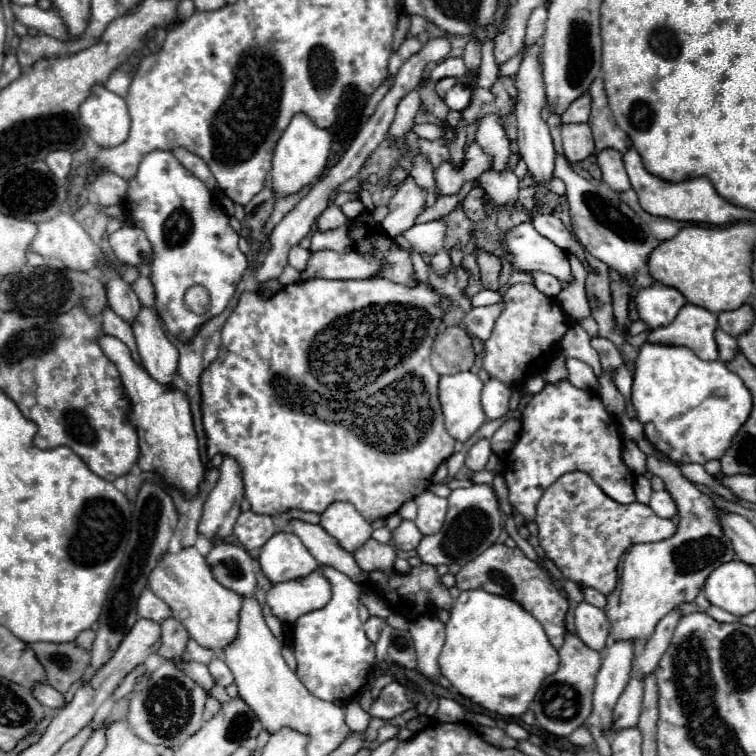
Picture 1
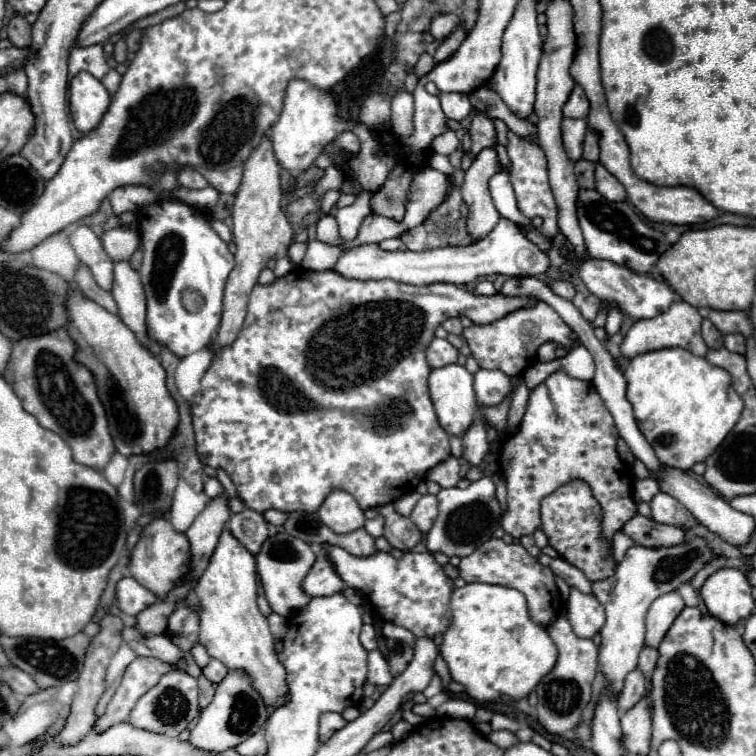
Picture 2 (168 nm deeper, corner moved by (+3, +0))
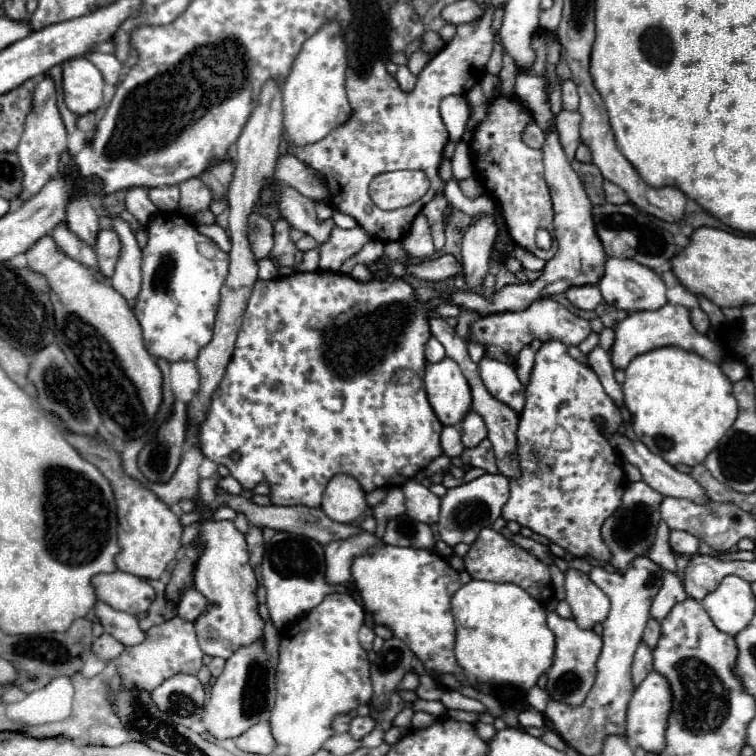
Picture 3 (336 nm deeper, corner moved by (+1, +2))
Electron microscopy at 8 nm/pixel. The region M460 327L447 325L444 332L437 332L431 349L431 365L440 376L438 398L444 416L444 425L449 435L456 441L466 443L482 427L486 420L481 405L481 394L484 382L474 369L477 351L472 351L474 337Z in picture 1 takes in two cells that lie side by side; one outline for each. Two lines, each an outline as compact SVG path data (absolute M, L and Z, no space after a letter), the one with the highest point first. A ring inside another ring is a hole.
M459 324L460 327L451 327L447 325L444 332L437 332L434 338L434 344L431 349L431 365L438 375L448 375L458 372L464 372L474 369L475 357L477 351L472 351L472 341L475 343L474 337Z
M474 370L440 376L438 398L444 416L444 425L449 435L462 444L471 439L487 421L481 405L483 386L484 382Z

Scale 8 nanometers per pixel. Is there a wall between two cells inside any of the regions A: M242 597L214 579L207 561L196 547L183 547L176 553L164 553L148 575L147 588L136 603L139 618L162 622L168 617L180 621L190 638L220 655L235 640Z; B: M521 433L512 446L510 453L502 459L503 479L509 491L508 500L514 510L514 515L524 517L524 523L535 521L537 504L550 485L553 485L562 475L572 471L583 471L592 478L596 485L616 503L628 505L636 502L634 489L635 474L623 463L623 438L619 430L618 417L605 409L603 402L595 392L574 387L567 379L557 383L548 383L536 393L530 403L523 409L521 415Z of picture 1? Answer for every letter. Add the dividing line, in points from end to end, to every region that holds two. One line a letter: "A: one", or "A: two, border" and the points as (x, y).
A: two, border (147, 588), (170, 609), (172, 616)
B: one

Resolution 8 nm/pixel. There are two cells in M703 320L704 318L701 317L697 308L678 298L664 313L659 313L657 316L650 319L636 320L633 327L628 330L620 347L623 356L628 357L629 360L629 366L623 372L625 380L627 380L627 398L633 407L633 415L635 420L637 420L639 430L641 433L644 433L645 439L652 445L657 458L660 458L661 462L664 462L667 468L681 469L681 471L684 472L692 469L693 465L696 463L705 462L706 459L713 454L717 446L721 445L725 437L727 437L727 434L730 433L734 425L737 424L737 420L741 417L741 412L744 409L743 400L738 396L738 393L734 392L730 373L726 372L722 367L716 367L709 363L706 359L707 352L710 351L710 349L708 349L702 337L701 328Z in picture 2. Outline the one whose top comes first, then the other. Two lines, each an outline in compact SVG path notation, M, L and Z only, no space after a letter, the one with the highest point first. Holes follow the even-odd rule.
M678 298L664 313L659 313L650 319L636 320L636 323L628 330L622 341L621 353L630 360L636 355L647 353L647 351L682 347L682 349L687 349L687 351L690 351L697 357L706 358L710 349L708 349L702 337L703 320L704 318L701 317L697 308Z
M682 347L658 349L636 355L629 360L629 366L623 372L627 380L627 398L633 407L637 426L652 445L657 458L660 458L667 468L686 472L696 463L705 462L737 424L744 409L743 400L734 392L730 373Z

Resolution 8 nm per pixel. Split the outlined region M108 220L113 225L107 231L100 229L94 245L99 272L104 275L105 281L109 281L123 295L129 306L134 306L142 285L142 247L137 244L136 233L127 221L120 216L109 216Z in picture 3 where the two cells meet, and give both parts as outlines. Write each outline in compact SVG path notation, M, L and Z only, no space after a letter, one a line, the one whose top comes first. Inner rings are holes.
M109 216L108 220L113 223L110 228L121 242L119 258L109 282L129 306L134 306L142 285L142 247L137 244L136 233L127 221L120 216Z
M105 228L100 229L96 236L94 250L99 272L104 275L105 281L109 281L114 273L120 248L121 242L115 231L112 231L111 228L107 228L107 231Z

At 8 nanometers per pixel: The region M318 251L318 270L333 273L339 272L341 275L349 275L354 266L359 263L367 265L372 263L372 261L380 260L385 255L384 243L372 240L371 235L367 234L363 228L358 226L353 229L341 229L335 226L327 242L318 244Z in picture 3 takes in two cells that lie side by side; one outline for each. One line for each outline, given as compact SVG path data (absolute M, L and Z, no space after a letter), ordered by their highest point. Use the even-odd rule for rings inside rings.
M335 226L327 242L318 244L318 270L338 273L342 263L361 251L371 240L371 235L361 227L341 229Z
M371 240L369 241L361 251L358 251L357 254L353 255L353 257L347 259L342 263L341 268L339 268L339 273L341 275L349 275L352 272L354 266L359 263L363 263L365 265L372 263L372 261L378 261L384 254L384 243L380 243L380 241Z

